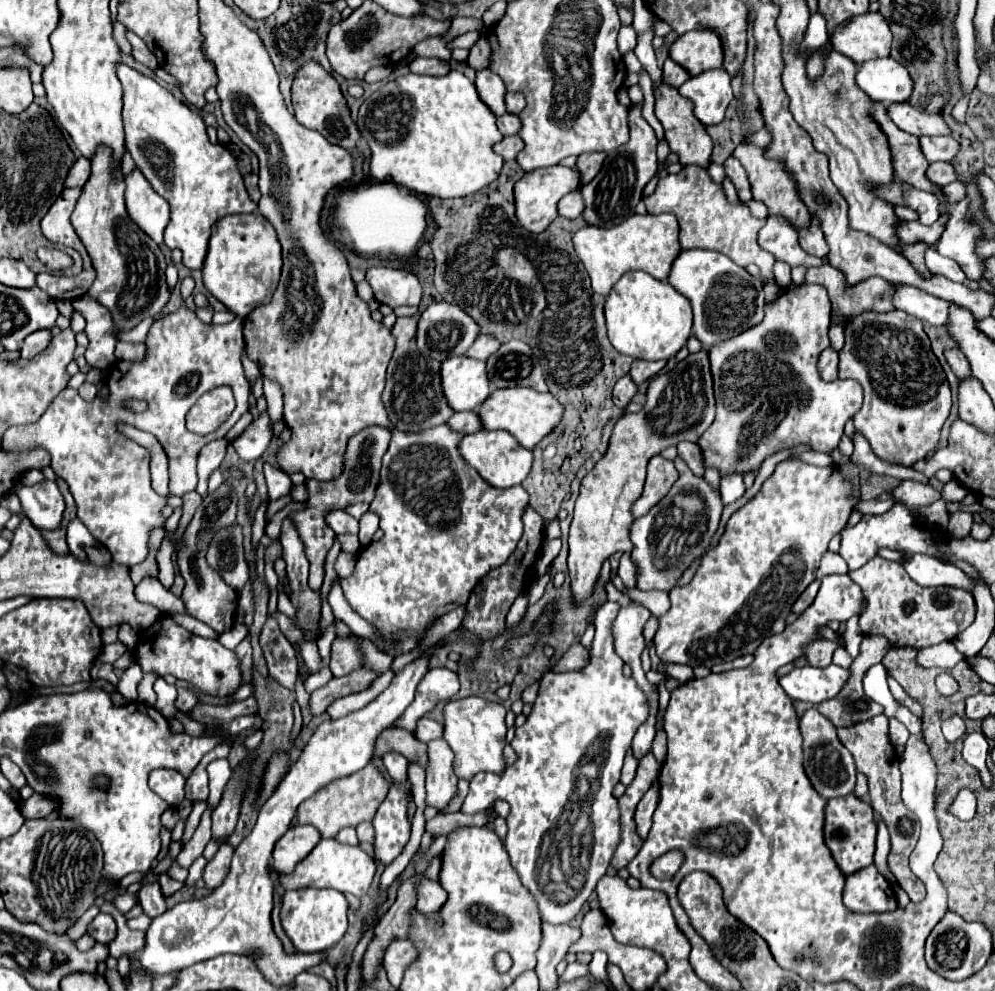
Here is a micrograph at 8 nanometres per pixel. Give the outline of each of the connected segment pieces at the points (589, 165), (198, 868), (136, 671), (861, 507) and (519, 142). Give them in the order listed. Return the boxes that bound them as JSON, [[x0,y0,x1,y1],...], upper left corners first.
[[577,151,607,183],[185,857,205,887],[119,663,143,703],[855,499,893,513],[495,135,525,161]]

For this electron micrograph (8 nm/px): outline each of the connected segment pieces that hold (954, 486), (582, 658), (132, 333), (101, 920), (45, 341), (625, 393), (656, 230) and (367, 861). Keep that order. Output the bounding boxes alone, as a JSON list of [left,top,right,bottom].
[[941,479,967,502],[551,643,589,673],[119,313,165,343],[89,913,117,945],[21,329,53,359],[613,375,637,409],[573,213,681,295],[279,839,377,897]]

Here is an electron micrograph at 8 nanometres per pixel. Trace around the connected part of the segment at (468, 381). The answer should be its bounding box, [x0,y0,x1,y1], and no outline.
[441,357,491,411]

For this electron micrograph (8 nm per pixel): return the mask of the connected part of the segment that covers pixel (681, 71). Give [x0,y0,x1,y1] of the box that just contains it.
[663,59,689,87]

